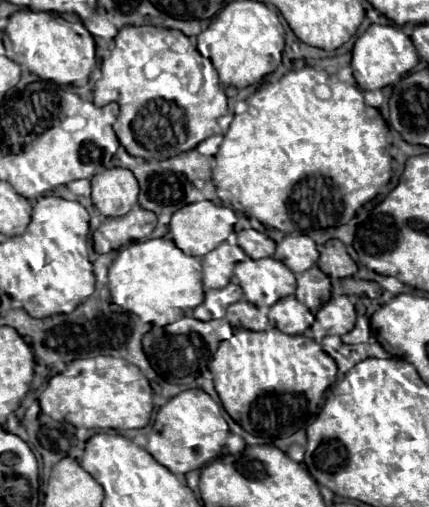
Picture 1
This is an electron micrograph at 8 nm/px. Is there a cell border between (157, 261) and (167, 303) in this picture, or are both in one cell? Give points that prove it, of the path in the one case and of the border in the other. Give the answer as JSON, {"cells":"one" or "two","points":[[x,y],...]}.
{"cells":"one","points":[[157,283]]}

